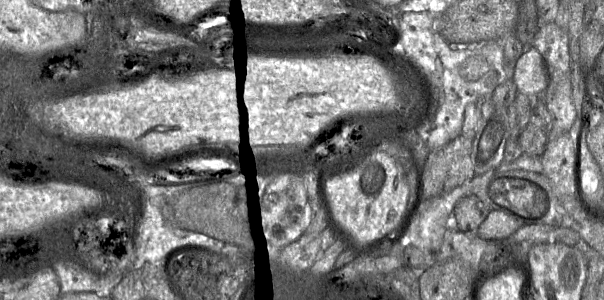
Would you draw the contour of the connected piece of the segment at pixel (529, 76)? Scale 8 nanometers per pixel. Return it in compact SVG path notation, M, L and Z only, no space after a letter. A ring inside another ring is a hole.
M525 47L518 59L513 82L520 93L541 97L549 84L549 75L542 55L534 47Z

